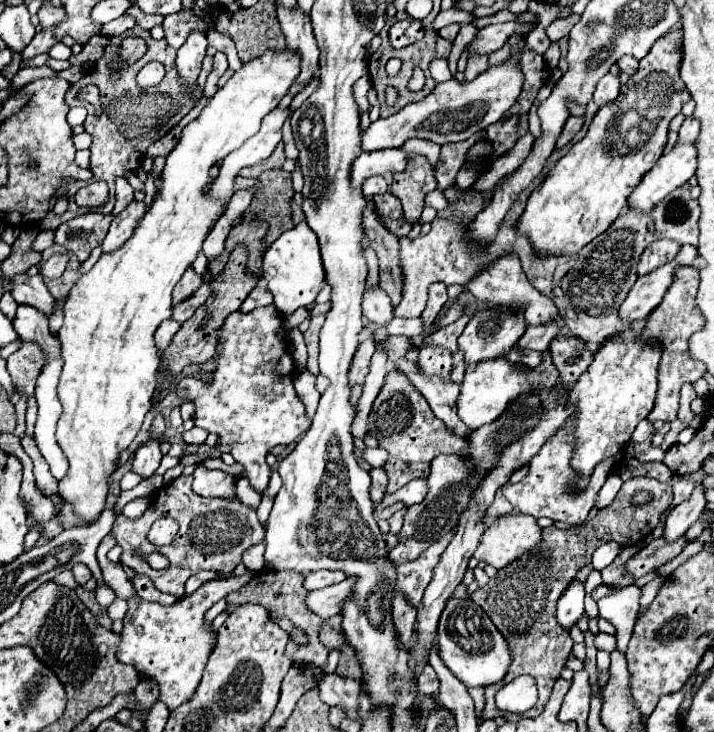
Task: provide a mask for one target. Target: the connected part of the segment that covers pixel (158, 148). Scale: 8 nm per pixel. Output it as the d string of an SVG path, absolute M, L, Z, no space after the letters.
M170 130L166 136L158 138L158 140L146 150L146 156L166 156L166 154L176 146L178 138L180 138L180 132Z

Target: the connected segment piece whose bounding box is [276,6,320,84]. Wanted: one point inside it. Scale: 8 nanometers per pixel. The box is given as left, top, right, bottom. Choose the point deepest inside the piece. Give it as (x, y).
(296, 26)

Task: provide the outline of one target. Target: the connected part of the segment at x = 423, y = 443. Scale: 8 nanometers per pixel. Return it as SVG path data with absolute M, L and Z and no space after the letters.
M392 370L386 376L386 384L374 400L372 412L368 416L368 432L370 436L378 438L378 446L386 448L390 454L384 464L384 470L388 474L388 494L394 494L414 478L426 478L434 456L442 452L460 454L468 446L468 438L460 438L446 430L446 426L432 414L432 410L428 410L428 402L420 398L420 392L400 370Z

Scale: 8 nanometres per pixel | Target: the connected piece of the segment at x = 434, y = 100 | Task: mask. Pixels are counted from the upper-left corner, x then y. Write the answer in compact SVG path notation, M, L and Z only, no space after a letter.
M520 52L506 58L498 66L490 66L486 72L478 74L474 80L458 82L456 78L442 82L424 100L404 106L398 114L390 118L378 118L362 132L362 150L386 150L398 148L408 138L426 138L436 144L464 142L474 134L486 130L490 124L498 122L516 104L522 92L524 76L520 72Z

